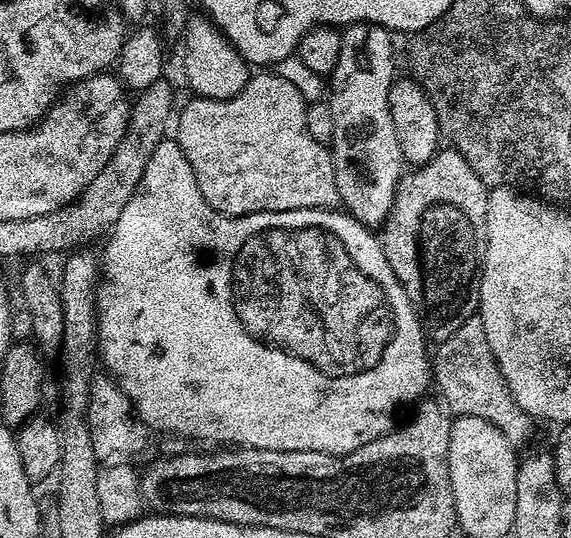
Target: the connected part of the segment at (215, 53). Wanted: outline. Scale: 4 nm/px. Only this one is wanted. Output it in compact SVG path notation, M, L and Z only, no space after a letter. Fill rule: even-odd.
M192 16L183 29L185 77L193 93L200 98L225 100L237 96L251 78L250 66L208 16L198 16Z

